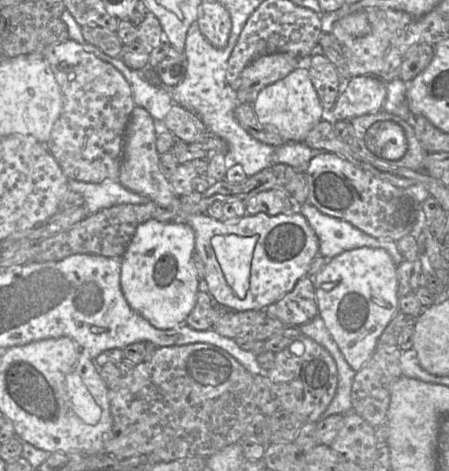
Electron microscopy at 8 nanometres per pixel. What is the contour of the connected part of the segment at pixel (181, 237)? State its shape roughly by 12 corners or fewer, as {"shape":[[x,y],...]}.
{"shape":[[147,220],[121,259],[130,307],[185,323],[199,291],[194,230]]}

